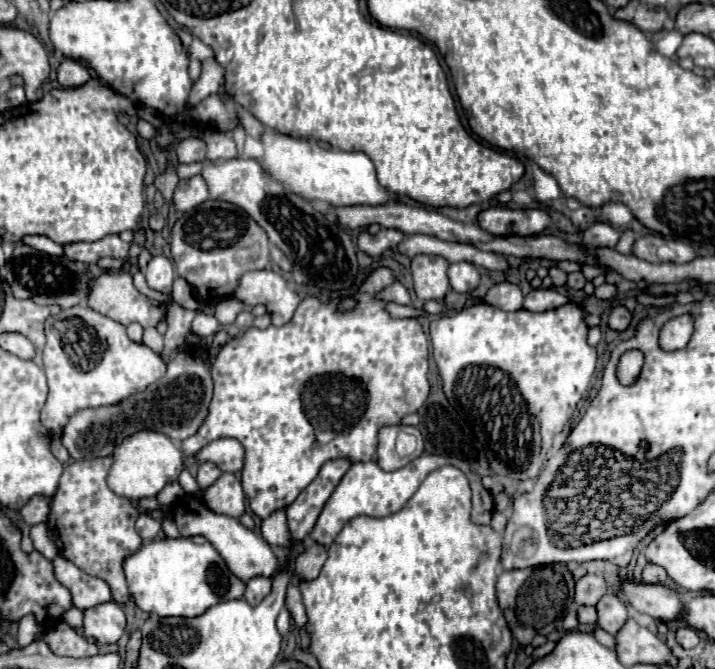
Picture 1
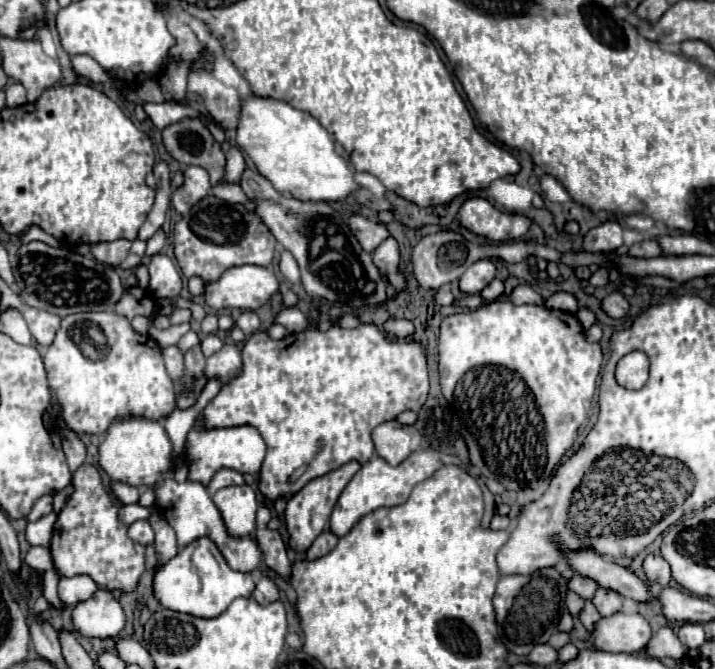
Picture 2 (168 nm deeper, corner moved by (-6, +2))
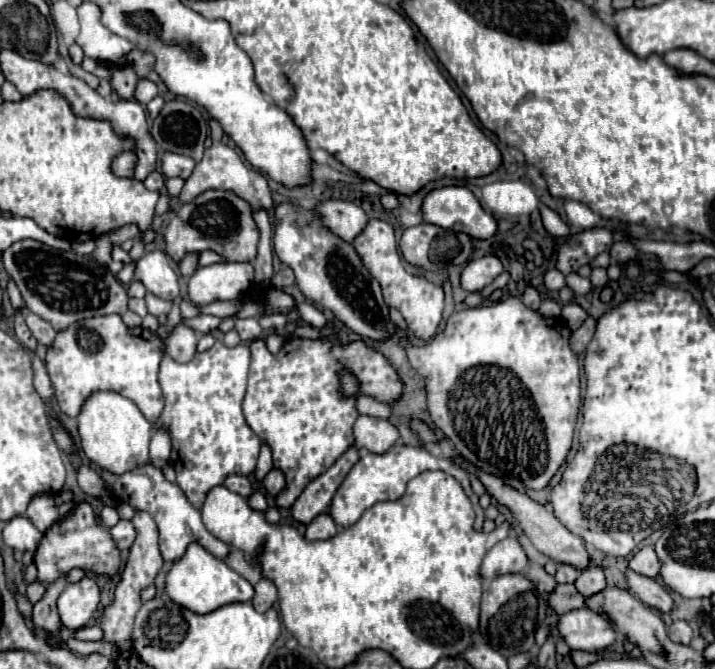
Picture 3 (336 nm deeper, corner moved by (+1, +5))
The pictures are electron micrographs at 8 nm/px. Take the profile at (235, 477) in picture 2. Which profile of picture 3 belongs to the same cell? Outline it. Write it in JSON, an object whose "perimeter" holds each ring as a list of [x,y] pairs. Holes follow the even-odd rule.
{"perimeter":[[[231,474],[231,476],[227,476],[225,482],[223,482],[223,486],[229,488],[231,492],[241,494],[243,498],[247,498],[247,496],[251,494],[251,490],[253,490],[251,482],[249,482],[245,476],[239,476],[239,474]]]}

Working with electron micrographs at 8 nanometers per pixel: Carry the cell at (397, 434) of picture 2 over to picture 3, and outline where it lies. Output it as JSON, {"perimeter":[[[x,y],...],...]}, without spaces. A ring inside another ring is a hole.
{"perimeter":[[[359,416],[353,426],[353,432],[357,446],[359,448],[363,446],[375,454],[383,454],[395,442],[399,442],[399,430],[389,420],[381,420],[381,418]]]}

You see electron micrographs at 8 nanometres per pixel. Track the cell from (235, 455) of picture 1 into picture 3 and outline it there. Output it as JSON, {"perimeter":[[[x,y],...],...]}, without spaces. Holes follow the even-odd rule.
{"perimeter":[[[215,342],[213,348],[209,348],[209,350],[203,352],[203,354],[197,354],[197,356],[195,356],[191,362],[187,362],[187,364],[175,362],[169,354],[165,354],[163,360],[161,360],[161,368],[159,368],[159,384],[161,384],[163,394],[165,394],[165,410],[163,410],[163,414],[159,416],[159,420],[153,424],[153,430],[161,428],[161,424],[163,424],[165,428],[169,428],[169,432],[171,432],[171,442],[173,442],[173,450],[171,450],[171,466],[173,466],[175,472],[177,472],[177,484],[181,486],[181,490],[187,494],[189,502],[191,502],[195,508],[201,508],[201,504],[203,504],[207,492],[209,492],[213,486],[221,484],[221,482],[225,480],[227,474],[243,474],[243,476],[249,476],[249,474],[255,470],[257,456],[259,456],[259,448],[261,448],[261,440],[259,440],[257,434],[247,426],[247,422],[245,422],[245,418],[243,418],[243,412],[241,412],[241,402],[243,402],[245,386],[247,386],[247,370],[249,370],[249,346],[247,346],[247,344],[239,344],[239,346],[229,348],[229,346],[225,346],[223,342]]]}

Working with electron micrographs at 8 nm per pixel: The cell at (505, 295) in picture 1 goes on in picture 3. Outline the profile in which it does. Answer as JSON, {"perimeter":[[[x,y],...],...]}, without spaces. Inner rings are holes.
{"perimeter":[[[527,286],[527,288],[525,288],[521,300],[523,300],[523,304],[529,306],[531,310],[537,310],[539,304],[541,304],[541,296],[539,296],[539,292],[537,292],[533,286]]]}

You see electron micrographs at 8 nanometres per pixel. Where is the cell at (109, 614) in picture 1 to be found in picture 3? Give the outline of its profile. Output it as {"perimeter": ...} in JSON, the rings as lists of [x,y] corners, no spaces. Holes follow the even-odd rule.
{"perimeter":[[[85,576],[75,584],[67,584],[57,600],[63,626],[67,626],[69,630],[85,628],[89,622],[93,622],[93,616],[99,610],[99,600],[101,596],[95,580]]]}

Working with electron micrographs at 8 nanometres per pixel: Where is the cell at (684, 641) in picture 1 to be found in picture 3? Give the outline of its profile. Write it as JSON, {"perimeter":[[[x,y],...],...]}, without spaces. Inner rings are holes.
{"perimeter":[[[675,620],[669,626],[669,636],[671,636],[671,640],[675,640],[679,644],[689,644],[693,638],[693,628],[685,620]]]}

